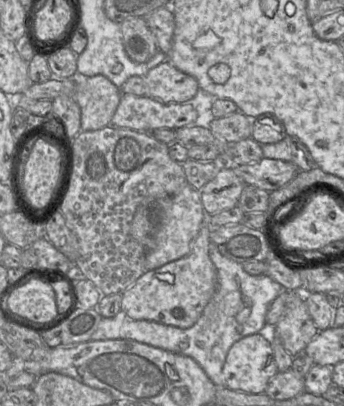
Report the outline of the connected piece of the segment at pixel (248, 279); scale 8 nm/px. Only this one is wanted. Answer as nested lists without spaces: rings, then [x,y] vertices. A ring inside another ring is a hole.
[[[211,243],[209,255],[217,272],[217,288],[193,326],[182,329],[149,320],[134,320],[120,311],[114,317],[102,317],[98,328],[91,336],[91,340],[131,339],[175,354],[189,356],[202,367],[217,388],[224,388],[222,371],[229,349],[241,338],[259,333],[266,324],[265,317],[270,304],[283,291],[283,287],[266,274],[251,275],[247,273],[242,264],[223,256],[217,247]]]

